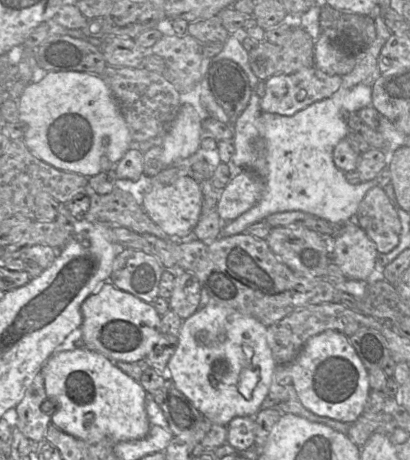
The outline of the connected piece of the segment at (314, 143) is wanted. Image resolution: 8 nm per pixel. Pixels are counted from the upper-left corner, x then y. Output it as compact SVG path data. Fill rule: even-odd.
M234 34L229 35L223 43L221 57L232 60L244 70L252 89L249 104L234 125L235 153L232 162L244 170L253 168L255 143L260 140L266 163L261 199L235 220L223 222L221 236L245 232L252 224L287 211L302 211L333 224L356 221L361 201L367 191L378 183L373 179L350 184L345 174L335 166L333 152L335 146L347 135L346 115L371 105L373 82L363 82L352 88L339 88L331 97L317 101L292 116L270 114L261 109L256 92L259 79L251 68L249 52Z

